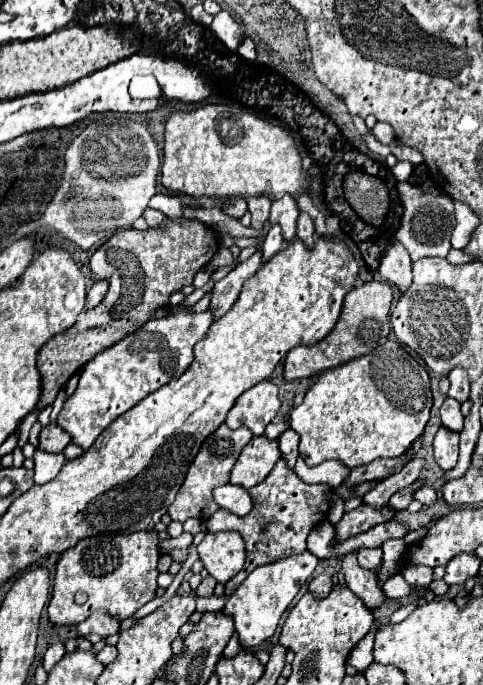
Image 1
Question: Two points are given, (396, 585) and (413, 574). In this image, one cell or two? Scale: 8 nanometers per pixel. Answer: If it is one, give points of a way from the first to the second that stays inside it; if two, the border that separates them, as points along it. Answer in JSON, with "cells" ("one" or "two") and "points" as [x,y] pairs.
{"cells":"two","points":[[399,572],[400,574],[402,574],[402,576],[404,576],[408,584],[424,585],[425,587],[427,587]]}

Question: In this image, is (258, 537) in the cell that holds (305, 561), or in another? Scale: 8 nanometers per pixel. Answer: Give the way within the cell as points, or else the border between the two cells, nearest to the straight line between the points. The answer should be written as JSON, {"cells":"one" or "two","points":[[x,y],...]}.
{"cells":"two","points":[[227,597],[232,596],[236,588],[256,568],[274,562],[274,560],[291,556],[292,554],[305,552],[307,549]]}

